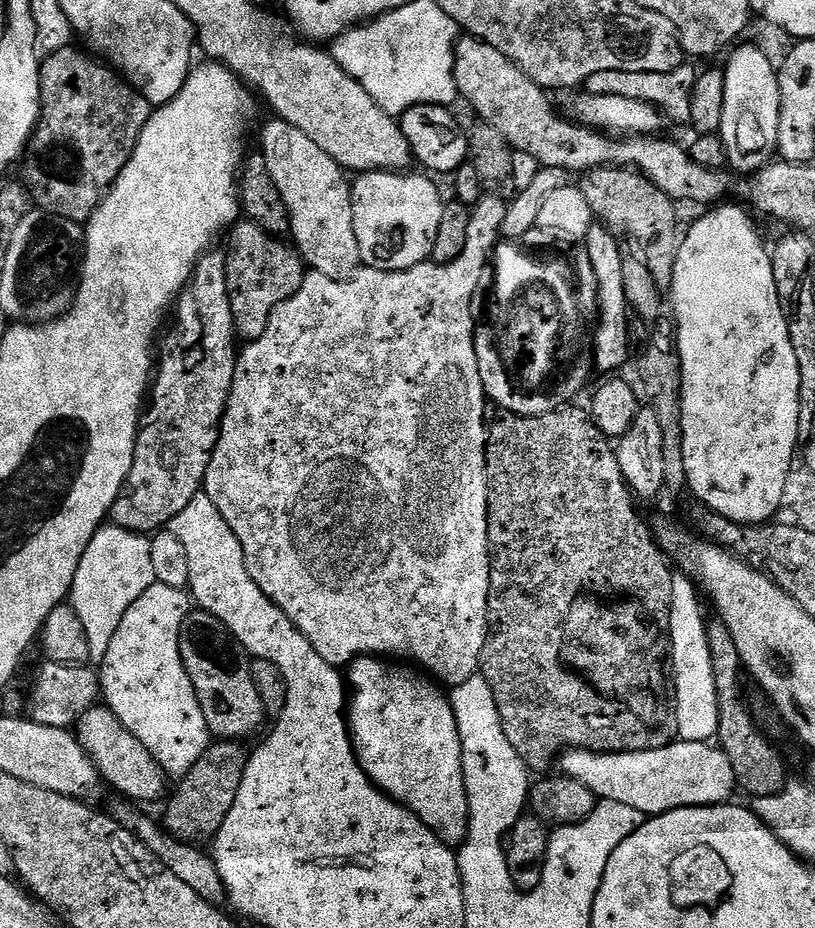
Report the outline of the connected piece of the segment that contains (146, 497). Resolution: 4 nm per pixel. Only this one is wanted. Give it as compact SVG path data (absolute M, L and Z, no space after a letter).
M209 250L197 261L188 284L174 305L174 316L175 312L176 321L173 322L172 329L163 333L158 344L158 367L142 412L144 425L136 434L134 462L124 482L124 489L118 494L110 513L111 523L115 527L141 534L152 534L171 525L174 517L182 514L186 506L190 506L192 499L203 489L204 475L220 437L220 423L228 405L238 355L236 323L230 310L226 286L226 256L223 251Z

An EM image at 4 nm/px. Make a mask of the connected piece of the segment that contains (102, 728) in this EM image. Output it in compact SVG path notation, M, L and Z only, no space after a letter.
M97 706L86 710L82 714L80 723L75 725L74 735L80 741L82 750L94 762L94 766L100 771L101 779L105 785L108 784L116 792L121 792L129 801L142 804L140 802L154 802L165 797L164 780L166 773L164 767L152 757L150 750L122 726L122 722L117 718L116 713L106 706Z

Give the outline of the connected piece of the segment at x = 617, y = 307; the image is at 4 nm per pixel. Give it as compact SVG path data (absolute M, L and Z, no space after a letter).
M593 222L590 230L582 238L583 255L593 264L597 275L599 304L598 321L600 325L594 333L594 364L600 367L604 374L612 374L615 368L620 368L628 360L628 316L630 305L624 293L624 275L622 274L622 256L618 250L618 242L614 234L599 222Z

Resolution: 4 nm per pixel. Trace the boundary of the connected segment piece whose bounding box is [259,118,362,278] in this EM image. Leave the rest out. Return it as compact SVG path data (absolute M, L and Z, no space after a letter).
M272 118L260 136L259 151L266 158L270 178L286 202L290 214L290 236L305 265L311 271L343 278L361 267L358 238L354 234L352 190L345 169L326 150L321 150L311 138L306 138L298 126Z

